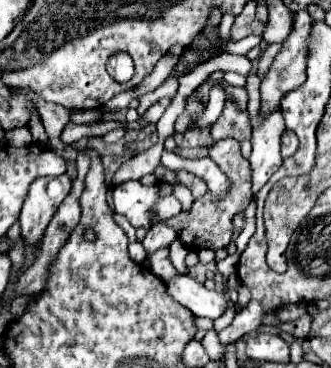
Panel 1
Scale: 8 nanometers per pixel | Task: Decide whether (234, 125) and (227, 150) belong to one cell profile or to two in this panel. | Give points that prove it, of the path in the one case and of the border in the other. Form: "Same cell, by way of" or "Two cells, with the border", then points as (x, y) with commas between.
Two cells, with the border (213, 142), (223, 141), (224, 139), (236, 140), (240, 144), (242, 155), (245, 158), (249, 158)

